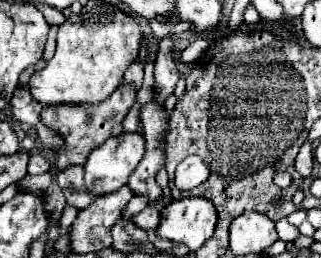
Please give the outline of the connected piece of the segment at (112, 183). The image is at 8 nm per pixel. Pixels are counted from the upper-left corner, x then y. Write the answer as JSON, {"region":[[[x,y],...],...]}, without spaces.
{"region":[[[124,132],[108,138],[108,142],[90,152],[84,164],[86,188],[102,196],[126,186],[128,176],[140,164],[144,152],[144,136],[140,132]]]}

